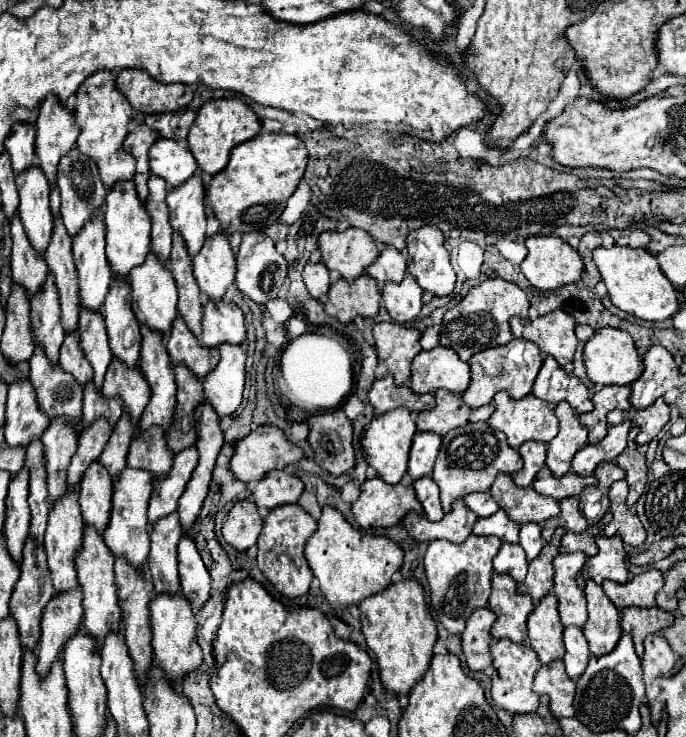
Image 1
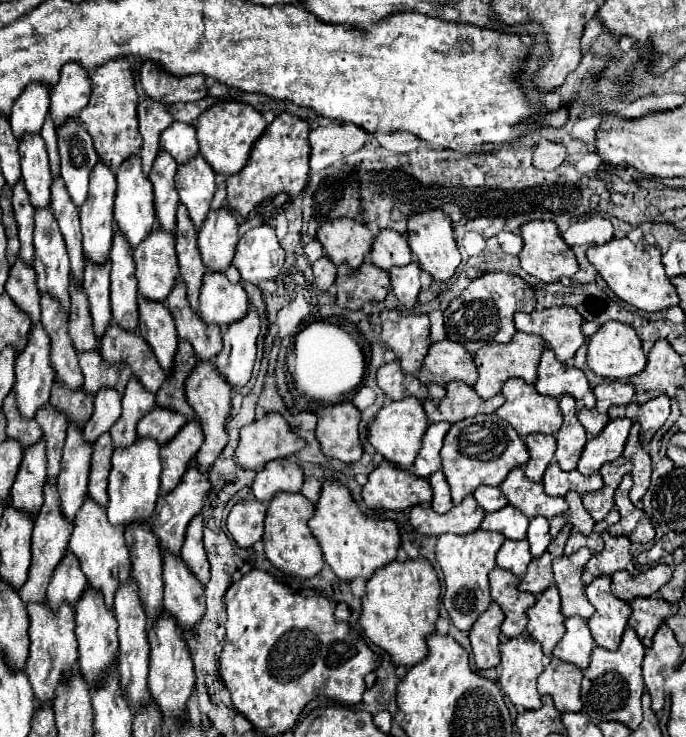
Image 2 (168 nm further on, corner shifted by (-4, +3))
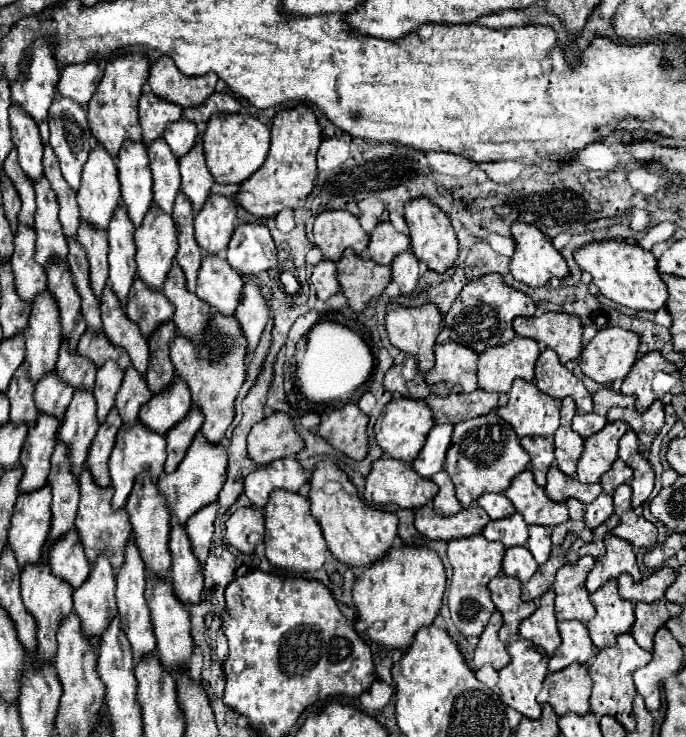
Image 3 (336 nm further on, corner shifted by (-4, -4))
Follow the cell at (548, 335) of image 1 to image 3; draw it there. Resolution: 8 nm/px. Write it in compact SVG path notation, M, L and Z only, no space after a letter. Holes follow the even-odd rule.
M544 312L542 316L516 318L514 330L518 336L534 338L556 350L562 364L578 358L582 352L582 324L574 314Z

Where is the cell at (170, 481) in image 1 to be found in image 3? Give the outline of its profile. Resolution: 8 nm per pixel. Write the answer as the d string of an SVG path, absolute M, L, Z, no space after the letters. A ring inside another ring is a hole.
M190 408L190 416L186 416L186 420L182 420L182 424L176 424L174 428L170 428L170 432L166 432L166 462L164 462L164 472L174 472L176 466L182 462L182 458L186 456L188 446L192 444L192 438L196 436L196 432L202 428L204 416L202 412L198 412L198 408Z

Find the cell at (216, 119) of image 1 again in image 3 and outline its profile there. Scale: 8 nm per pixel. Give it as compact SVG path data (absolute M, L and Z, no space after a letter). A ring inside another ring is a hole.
M216 112L208 120L208 128L204 132L204 154L208 170L218 184L242 184L248 180L266 160L268 148L270 128L252 116Z

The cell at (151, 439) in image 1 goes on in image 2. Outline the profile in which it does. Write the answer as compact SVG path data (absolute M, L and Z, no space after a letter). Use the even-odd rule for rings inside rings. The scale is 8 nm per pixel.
M154 407L152 413L148 413L146 417L142 417L142 421L138 421L138 437L150 437L154 441L158 441L160 445L166 445L168 441L172 441L176 437L176 433L184 427L186 419L178 413L170 413L168 409L160 409Z

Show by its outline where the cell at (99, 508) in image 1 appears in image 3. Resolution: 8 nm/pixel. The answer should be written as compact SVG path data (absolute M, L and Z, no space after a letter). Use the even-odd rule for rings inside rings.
M112 408L108 420L100 424L100 428L98 428L98 432L96 432L94 440L92 440L86 464L88 464L88 468L90 468L90 472L92 472L98 486L110 486L108 458L110 458L110 452L114 448L116 432L118 432L120 426L122 426L122 420L118 416L118 410Z

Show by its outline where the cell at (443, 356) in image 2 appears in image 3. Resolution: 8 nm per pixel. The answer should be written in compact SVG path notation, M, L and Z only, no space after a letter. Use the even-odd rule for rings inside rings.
M456 342L436 344L436 364L426 374L426 382L460 384L464 392L474 392L478 388L476 364L478 364L478 354L474 350Z

